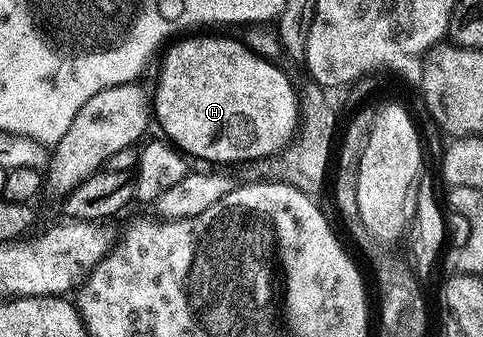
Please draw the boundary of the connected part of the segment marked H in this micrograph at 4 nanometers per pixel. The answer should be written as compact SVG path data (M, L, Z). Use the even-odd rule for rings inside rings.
M205 34L186 35L181 38L186 40L178 39L164 49L161 81L157 84L157 93L154 91L151 96L151 112L156 127L158 124L165 131L164 139L186 157L206 160L209 166L269 160L283 153L293 144L301 118L295 84L293 86L283 69L276 68L272 59L254 53L244 39L201 35Z

